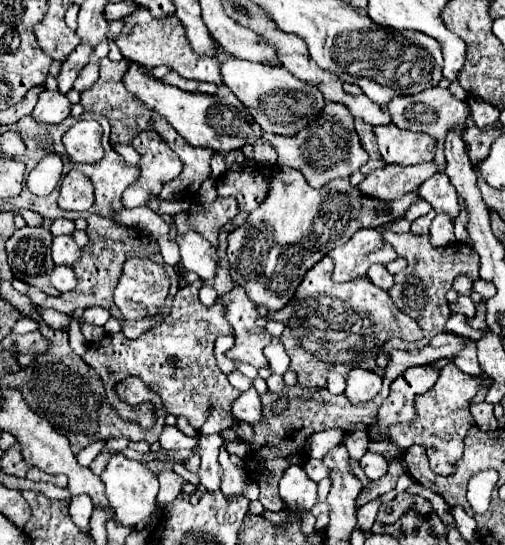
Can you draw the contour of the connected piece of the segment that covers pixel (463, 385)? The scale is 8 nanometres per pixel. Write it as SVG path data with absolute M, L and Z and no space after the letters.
M445 364L441 368L439 380L435 386L425 392L419 400L415 400L417 418L413 422L395 424L389 428L389 436L399 448L409 448L413 444L421 444L427 450L431 468L435 474L447 476L455 470L455 462L463 456L463 438L471 426L475 426L473 416L467 414L469 402L479 390L479 380L463 374L455 364Z

